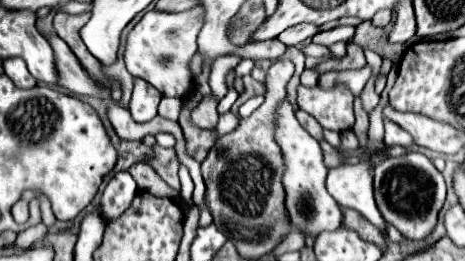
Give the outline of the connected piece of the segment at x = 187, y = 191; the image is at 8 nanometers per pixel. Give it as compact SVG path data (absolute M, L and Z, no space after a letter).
M181 164L179 168L178 176L181 182L181 197L191 208L194 206L194 203L192 202L194 184L188 169L183 164Z

